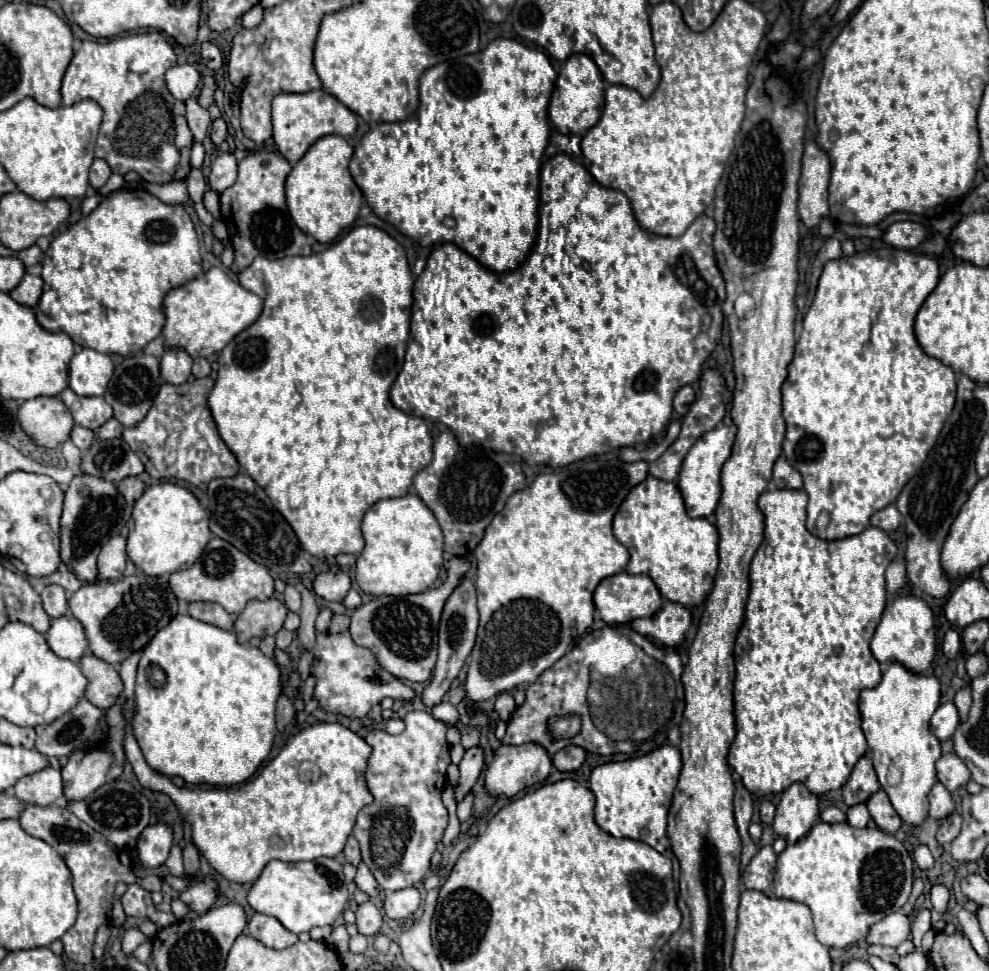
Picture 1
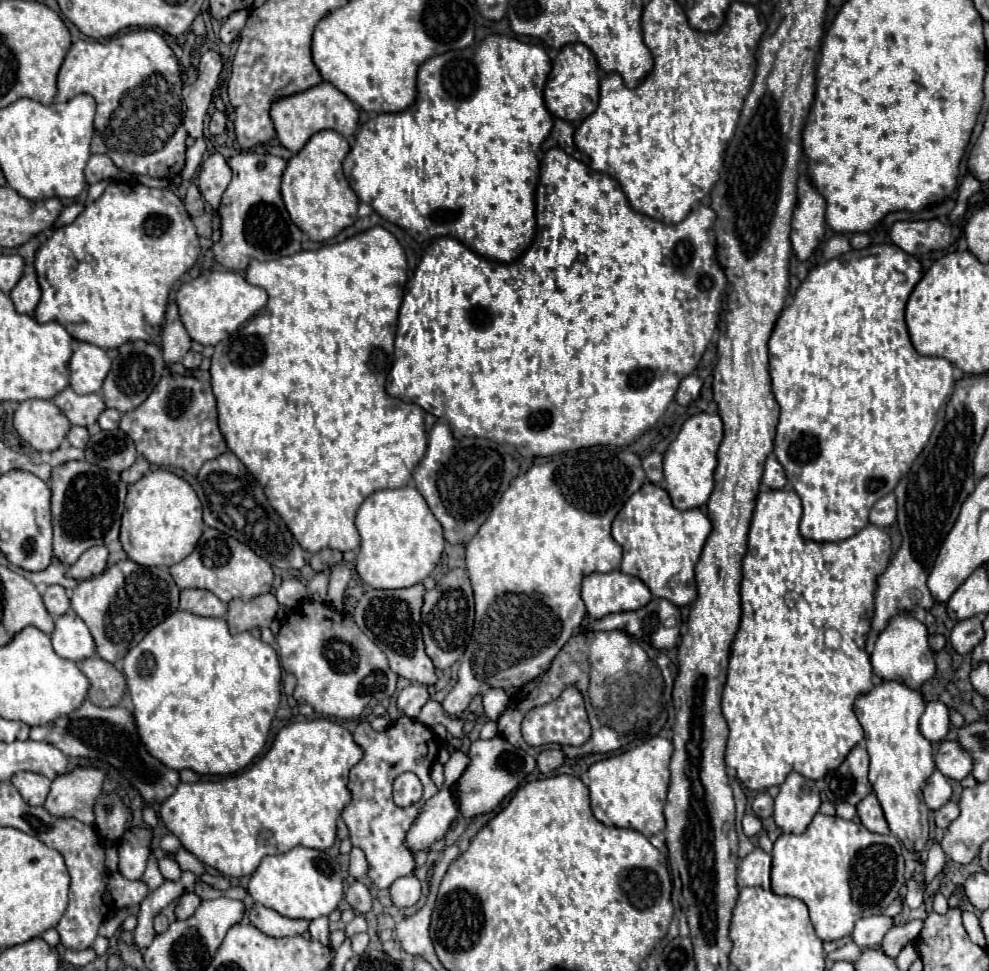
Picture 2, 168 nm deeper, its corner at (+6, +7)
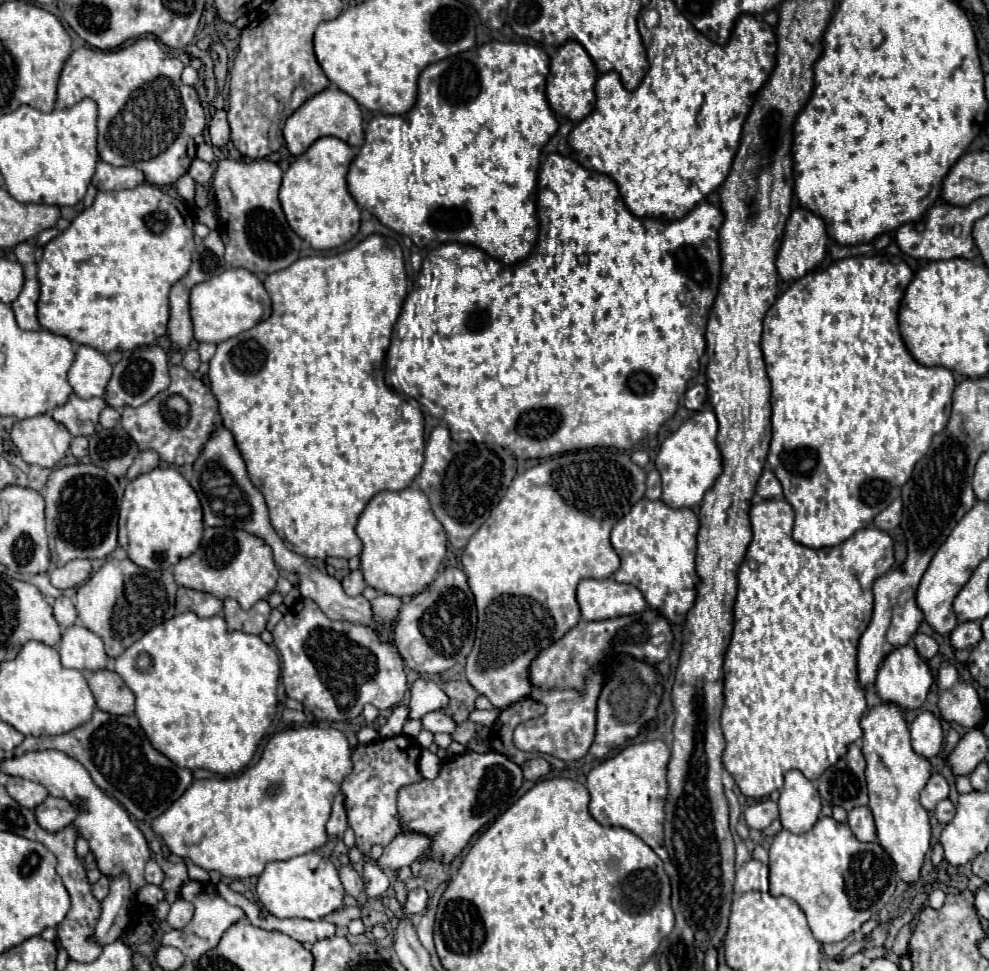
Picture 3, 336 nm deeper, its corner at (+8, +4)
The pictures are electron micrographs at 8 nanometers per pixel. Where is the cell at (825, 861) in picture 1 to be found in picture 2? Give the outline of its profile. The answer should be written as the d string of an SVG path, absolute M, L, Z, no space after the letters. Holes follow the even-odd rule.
M816 814L804 834L782 834L774 842L772 850L772 892L780 896L800 898L808 910L814 924L816 936L820 940L838 940L852 934L854 922L882 912L894 898L898 898L904 886L904 858L900 840L892 834L868 832L858 822L842 820L838 816Z

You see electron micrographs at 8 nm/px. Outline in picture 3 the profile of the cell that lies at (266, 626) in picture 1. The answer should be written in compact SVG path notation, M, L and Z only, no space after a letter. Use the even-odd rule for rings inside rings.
M226 599L224 601L224 619L228 623L230 631L244 631L244 633L254 633L260 635L266 629L266 621L270 615L270 605L268 601L258 601L250 611L242 611L238 607L238 601Z

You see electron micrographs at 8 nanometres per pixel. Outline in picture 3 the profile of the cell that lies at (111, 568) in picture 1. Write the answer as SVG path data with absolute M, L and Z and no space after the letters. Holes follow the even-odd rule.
M72 559L64 567L56 567L50 571L50 583L58 589L70 589L82 585L92 571L90 559Z

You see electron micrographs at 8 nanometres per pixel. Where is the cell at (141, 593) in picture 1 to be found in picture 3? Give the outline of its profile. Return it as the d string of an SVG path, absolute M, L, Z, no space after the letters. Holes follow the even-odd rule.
M108 559L84 585L78 587L76 609L80 623L100 635L108 657L118 657L146 631L164 623L166 611L174 609L176 581L168 571L148 571L130 559Z

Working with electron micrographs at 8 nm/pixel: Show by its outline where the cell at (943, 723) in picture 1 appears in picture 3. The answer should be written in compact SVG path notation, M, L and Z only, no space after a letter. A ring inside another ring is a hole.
M930 711L920 713L910 725L910 737L914 751L924 759L932 759L942 751L944 735L942 735L940 719Z

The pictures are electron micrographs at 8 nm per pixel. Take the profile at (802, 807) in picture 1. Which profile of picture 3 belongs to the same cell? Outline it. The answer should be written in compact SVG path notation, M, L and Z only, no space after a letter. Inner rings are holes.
M788 771L784 775L784 787L780 789L780 821L782 827L792 833L808 833L820 817L820 795L812 781L800 771Z

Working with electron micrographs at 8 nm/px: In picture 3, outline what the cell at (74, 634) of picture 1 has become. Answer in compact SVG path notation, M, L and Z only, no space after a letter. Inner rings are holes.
M72 625L64 631L58 653L64 667L78 671L98 671L108 665L102 639L82 625Z

